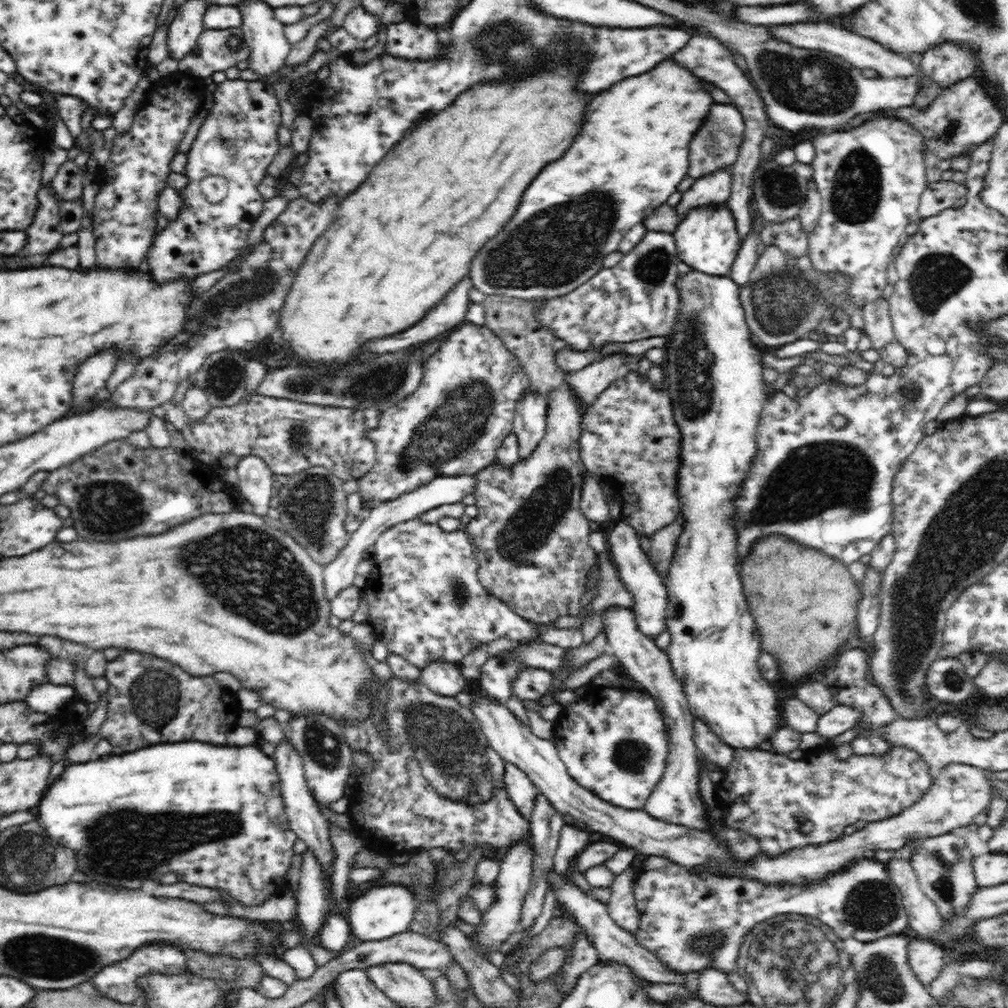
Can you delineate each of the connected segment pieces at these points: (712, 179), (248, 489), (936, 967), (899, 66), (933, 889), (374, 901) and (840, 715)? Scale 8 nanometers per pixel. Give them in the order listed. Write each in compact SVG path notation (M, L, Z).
M720 170L696 180L692 187L681 194L682 200L675 206L682 221L692 210L707 205L724 205L732 190L732 170Z
M253 454L240 458L236 464L239 479L239 496L252 505L252 513L258 516L267 516L270 510L270 500L273 496L273 472L258 456Z
M912 939L908 942L908 962L918 980L928 987L945 965L944 948L926 939Z
M824 21L770 25L769 36L778 42L785 42L796 48L822 50L822 52L829 52L830 54L840 56L856 68L860 68L861 70L865 68L875 70L877 76L881 76L882 78L908 78L920 73L920 69L916 68L909 56L896 54L869 38L858 36L846 30L844 27Z
M951 832L942 834L938 837L932 838L918 838L911 839L907 842L915 842L915 853L911 858L910 864L914 867L914 872L918 877L920 888L922 892L934 902L938 908L938 912L943 920L952 920L958 912L964 912L969 906L972 894L979 889L976 879L974 879L974 871L972 871L972 852L970 848L964 843L964 839Z
M400 884L378 885L350 899L348 919L352 937L358 941L382 940L409 930L418 903L408 888Z
M848 705L834 706L830 712L819 716L816 733L828 739L840 736L842 732L856 727L856 724L860 722L860 718L862 718L860 709L852 708Z

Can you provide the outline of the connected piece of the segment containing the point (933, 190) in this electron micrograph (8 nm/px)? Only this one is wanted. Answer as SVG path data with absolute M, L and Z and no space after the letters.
M942 180L930 183L926 191L920 194L919 214L921 219L937 216L944 210L950 209L957 200L965 198L967 192L968 188L965 184Z

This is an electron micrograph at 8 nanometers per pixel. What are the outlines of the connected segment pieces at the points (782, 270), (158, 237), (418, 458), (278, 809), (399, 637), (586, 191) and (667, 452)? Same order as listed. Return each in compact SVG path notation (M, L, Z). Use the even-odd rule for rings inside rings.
M764 246L764 252L758 254L758 261L754 264L754 272L751 282L746 288L740 289L740 298L745 310L745 319L750 332L758 338L760 346L773 349L800 339L804 339L806 334L815 331L821 320L821 315L827 308L840 307L846 310L851 326L861 329L864 326L863 309L858 304L851 304L851 299L845 296L850 277L846 275L824 275L820 270L816 270L809 261L807 253L801 258L790 257L789 254L782 253L774 246Z
M226 79L212 86L214 95L213 108L209 110L204 123L199 128L195 142L186 153L188 163L184 175L190 179L186 188L180 191L180 198L185 208L179 213L176 221L169 221L165 229L156 230L151 251L146 254L144 267L155 282L166 284L174 280L194 280L202 274L224 269L241 253L246 244L248 233L258 216L264 210L264 198L257 187L267 176L267 168L278 154L281 144L278 141L278 128L281 126L280 104L272 83L264 80ZM210 176L220 176L226 186L226 194L218 202L210 202L204 194L204 180Z
M471 322L460 324L446 335L446 340L425 362L418 388L382 412L375 429L364 432L376 445L377 454L374 466L357 482L358 492L367 502L366 510L376 502L396 500L438 476L474 475L497 462L498 449L513 432L516 404L530 388L525 368L497 334L487 326L476 326Z
M176 742L176 744L158 744L158 746L142 748L130 754L122 754L122 756L110 756L108 760L98 760L93 757L84 764L71 764L70 767L66 767L64 773L53 782L53 785L45 789L35 808L39 810L36 821L44 827L50 838L57 844L60 842L76 850L78 868L86 872L90 880L96 880L100 884L110 884L110 886L138 889L146 880L158 880L161 875L170 872L176 873L177 881L211 889L220 888L244 906L258 906L287 886L284 877L290 866L290 858L295 854L294 842L296 842L297 834L290 828L284 816L285 808L276 764L273 758L264 754L260 744L230 748L230 746L212 746L204 742Z
M417 516L412 520L406 520L406 522L400 522L392 528L385 530L378 540L373 544L375 551L370 557L373 564L371 574L367 579L366 584L363 586L363 590L366 594L366 600L368 603L368 623L373 628L376 638L382 642L388 649L389 653L400 655L406 659L412 666L420 669L426 669L431 663L438 661L444 661L450 664L460 664L461 660L472 650L480 647L481 645L489 645L490 642L498 640L499 638L506 638L513 643L528 643L534 640L539 640L540 632L537 630L537 626L534 623L518 617L509 606L502 602L499 598L488 594L478 578L479 564L474 558L474 549L470 542L470 537L466 534L463 528L458 528L457 531L445 532L438 523L428 524L422 523Z
M670 60L658 64L654 70L634 76L634 78L626 78L622 82L618 82L618 86L612 86L610 90L596 94L586 112L584 112L584 126L580 130L580 134L574 138L572 146L564 152L564 156L556 162L550 162L536 178L534 182L530 182L530 186L526 188L522 202L518 206L518 212L514 214L514 218L506 224L506 228L498 234L498 238L494 238L494 242L502 242L502 244L485 244L476 253L470 265L469 276L472 279L472 287L480 290L488 296L509 296L510 298L523 298L524 300L536 300L536 298L556 298L556 296L564 296L576 291L582 284L590 281L590 278L599 274L598 270L602 270L604 266L604 256L610 252L618 251L620 240L624 238L624 234L628 230L638 224L644 223L647 217L650 217L655 209L658 209L668 200L668 196L677 192L677 187L688 174L690 168L690 138L694 136L694 132L698 130L698 126L702 124L702 118L706 118L710 106L712 106L712 96L708 92L704 92L700 80L696 76L692 76L688 70L680 68L679 64L674 64Z
M630 370L626 376L618 378L616 382L612 382L596 400L592 406L586 408L585 413L582 415L582 424L580 426L581 433L579 438L579 455L583 465L586 467L586 472L597 476L603 482L608 482L620 501L621 517L638 533L638 536L646 535L651 538L658 530L672 524L676 520L676 515L680 512L680 497L678 497L678 468L680 468L680 444L682 444L682 435L680 435L680 428L677 427L674 413L672 412L672 403L670 395L667 393L665 387L662 390L654 389L646 376L640 375L637 370Z

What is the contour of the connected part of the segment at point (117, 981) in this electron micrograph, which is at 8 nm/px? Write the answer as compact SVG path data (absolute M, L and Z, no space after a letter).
M144 944L140 948L136 948L130 958L118 962L118 964L110 964L110 966L104 966L102 970L98 970L98 974L94 974L94 978L90 980L94 987L106 995L106 997L115 1000L116 1002L129 1005L143 1006L144 993L142 989L138 987L136 980L148 972L159 972L160 974L182 974L187 968L186 955L182 952L182 949L171 944Z

